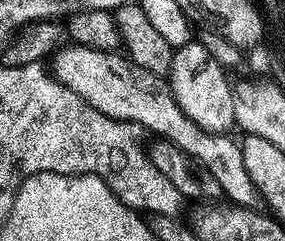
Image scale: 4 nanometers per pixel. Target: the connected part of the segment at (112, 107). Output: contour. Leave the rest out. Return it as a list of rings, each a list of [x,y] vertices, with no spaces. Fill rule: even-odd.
[[[77,43],[65,44],[51,58],[50,69],[56,80],[62,82],[70,91],[78,94],[81,101],[94,107],[102,115],[113,117],[115,121],[132,121],[141,130],[147,131],[149,129],[150,132],[156,133],[152,135],[168,140],[191,154],[196,161],[207,167],[210,175],[214,175],[214,179],[218,179],[220,192],[229,202],[252,207],[261,200],[259,191],[254,187],[254,179],[250,179],[250,171],[246,171],[246,162],[242,160],[241,142],[239,140],[231,141],[231,136],[223,133],[207,133],[205,129],[198,127],[198,123],[194,123],[194,119],[190,119],[182,111],[182,107],[178,107],[172,94],[172,88],[169,87],[167,80],[161,74],[146,71],[146,67],[134,63],[131,57],[123,52],[95,49]]]

